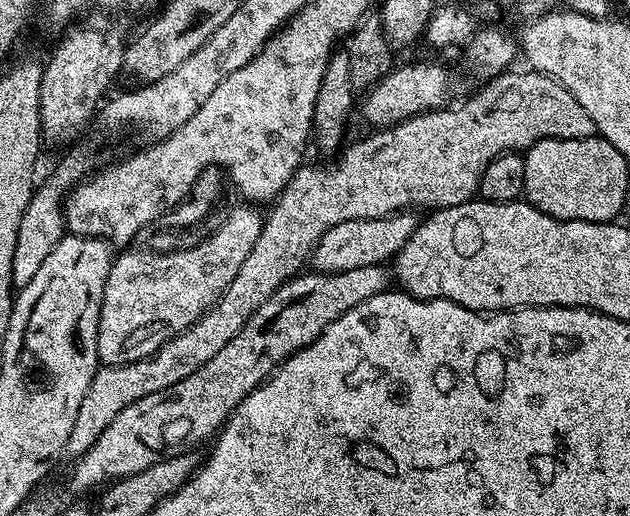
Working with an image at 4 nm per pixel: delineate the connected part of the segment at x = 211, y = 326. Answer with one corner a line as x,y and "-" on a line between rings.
506,71
500,74
499,77
492,77
490,81
482,86
483,90
476,97
471,97
468,101
461,102
456,109
451,109
452,107
433,109
430,113
419,113
407,121
399,122
397,125
383,127
378,131
371,131
368,137
363,137
360,141
353,142
351,146
348,144
338,154
340,157
336,159
335,165
329,166
328,169
307,169
308,167
301,167
297,170
293,175
293,179
289,179
289,183
283,188
283,192
279,194
277,200
270,206
270,209
272,208
271,214
266,214
261,235
257,239
253,251
249,251
245,263
241,263
241,271
237,271
233,283
229,283
229,287
223,292
223,296
220,297
219,302
197,324
192,325
184,333
178,333
173,339
169,339
169,343
165,343
156,353
149,355
145,359
134,361
133,363
125,363
124,365
103,365
96,369
93,379
89,383
89,391
85,391
85,399
81,399
81,408
77,411
77,420
73,423
73,431
69,431
69,439
67,440
65,450
66,456
68,458
71,456
71,459
78,459
89,447
93,447
93,443
97,443
97,439
101,439
101,431
105,431
105,427
109,427
109,423
113,423
113,419
117,419
117,415
121,415
121,411
125,411
125,407
129,407
129,403
133,403
137,399
145,399
145,395
153,395
153,391
165,391
165,387
173,387
173,383
181,383
181,379
185,379
185,375
193,375
193,371
197,371
197,367
209,363
209,359
213,359
213,355
217,355
217,351
221,351
221,347
225,347
225,343
229,343
229,339
233,339
233,335
237,335
237,331
241,331
241,327
245,327
245,323
251,318
253,311
257,311
257,307
261,307
261,303
265,303
265,299
269,299
269,295
276,293
286,281
290,281
292,277
296,276
304,268
303,263
306,259
308,262
315,246
319,244
321,235
325,235
325,231
329,231
329,227
337,227
337,223
345,223
349,219
387,217
390,213
407,211
415,207
411,205
420,205
423,211
448,209
454,205
460,205
461,203
472,200
478,194
479,180
485,171
485,167
489,167
489,163
493,163
493,159
497,159
502,153
508,151
526,151
531,146
536,145
540,139
553,139
554,137
557,139
585,139
586,137
596,136
595,124
593,123
593,119
589,119
589,111
585,111
585,107
581,107
581,103
577,103
577,99
573,99
573,95
564,85
557,83
553,78
547,76
546,73
526,72
513,73
513,71

